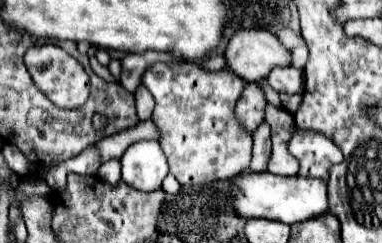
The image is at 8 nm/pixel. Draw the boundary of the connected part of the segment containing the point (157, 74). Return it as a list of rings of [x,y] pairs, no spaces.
[[[185,61],[179,65],[155,63],[143,73],[141,83],[155,97],[155,113],[151,119],[159,129],[159,145],[163,147],[169,169],[181,185],[203,185],[219,179],[231,179],[249,167],[251,133],[247,133],[239,119],[235,119],[235,103],[241,99],[245,89],[245,81],[241,77],[227,69],[211,73],[201,69],[195,61]]]

